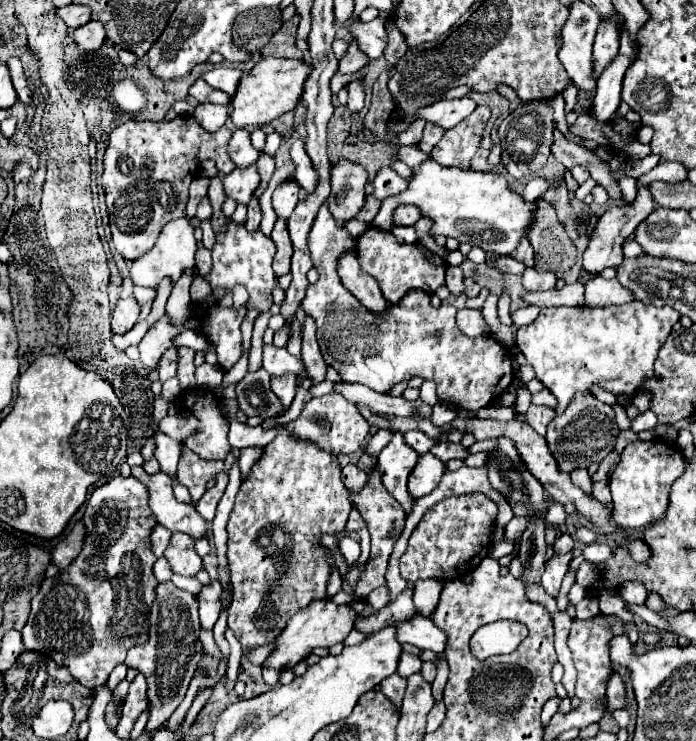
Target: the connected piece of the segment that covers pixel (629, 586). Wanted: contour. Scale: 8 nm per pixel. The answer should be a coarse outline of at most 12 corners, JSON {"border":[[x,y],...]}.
{"border":[[623,582],[620,595],[629,604],[645,604],[640,582]]}

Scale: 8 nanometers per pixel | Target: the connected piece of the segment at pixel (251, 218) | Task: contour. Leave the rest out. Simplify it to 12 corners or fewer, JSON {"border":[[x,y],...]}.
{"border":[[257,196],[251,198],[245,228],[259,230],[261,208]]}

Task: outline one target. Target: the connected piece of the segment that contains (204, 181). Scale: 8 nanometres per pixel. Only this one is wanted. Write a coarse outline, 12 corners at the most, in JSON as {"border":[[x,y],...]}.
{"border":[[197,176],[189,188],[187,214],[195,212],[201,198],[207,196],[209,178]]}

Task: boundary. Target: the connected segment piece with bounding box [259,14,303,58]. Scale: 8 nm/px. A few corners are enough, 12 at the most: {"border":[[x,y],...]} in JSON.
{"border":[[299,14],[259,52],[261,56],[303,58],[295,46]]}

